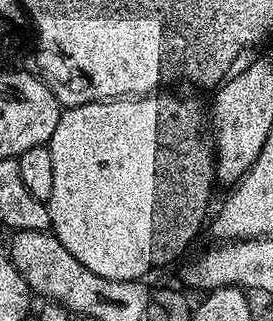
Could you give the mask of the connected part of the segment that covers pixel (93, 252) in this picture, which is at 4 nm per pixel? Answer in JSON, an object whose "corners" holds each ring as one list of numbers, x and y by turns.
{"corners":[[159,90,149,96,136,96,133,98,123,98,121,100,97,100,91,104,81,104,75,108,67,108,62,113,62,117,56,122,56,130,52,130,52,138,48,145,50,153,52,154,52,198,48,201,50,210,50,228,52,235,64,246,64,250,68,250,68,254,72,254,72,258,76,258,76,262,80,262,80,266,88,266,88,270,92,270,92,274,100,274,100,278,108,278,109,280,137,280,141,281,142,276,149,268,154,268,157,264,166,264,173,258,177,252,182,252,186,248,186,244,190,244,194,240,194,235,198,231,203,231,204,221,207,219,206,207,210,204,210,187,216,184,216,169,214,167,214,149,211,141,202,133,202,124,204,128,204,112,198,109,198,104,194,100,181,100,178,96,169,96,169,91]]}

